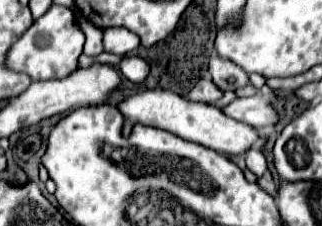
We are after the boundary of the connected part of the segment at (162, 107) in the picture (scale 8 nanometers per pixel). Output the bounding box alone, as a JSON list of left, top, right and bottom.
[119,89,261,155]

